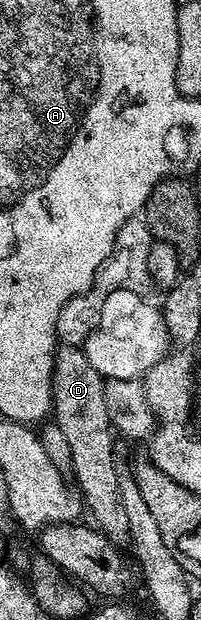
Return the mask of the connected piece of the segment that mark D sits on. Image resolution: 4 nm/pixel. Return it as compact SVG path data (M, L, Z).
M60 346L55 352L55 376L51 390L53 406L53 423L65 433L65 441L69 441L71 454L71 471L75 475L74 486L81 496L82 502L91 510L94 526L102 531L112 543L119 545L129 533L129 517L125 514L125 505L121 505L120 468L115 468L115 443L111 440L113 428L109 421L109 413L105 409L105 380L93 365L89 365L89 357L82 347Z

